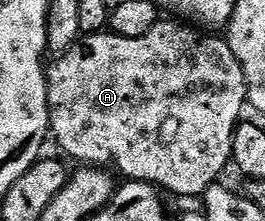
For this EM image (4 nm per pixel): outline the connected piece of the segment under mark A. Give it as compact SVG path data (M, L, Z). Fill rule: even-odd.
M160 20L156 22L155 27L149 32L145 32L145 36L137 36L136 38L122 38L120 34L114 32L96 32L90 36L84 37L82 41L78 43L74 48L66 51L55 63L50 63L49 66L49 97L51 100L51 134L59 141L59 146L68 154L71 158L76 158L77 163L86 164L88 167L98 167L98 168L112 168L111 166L116 166L124 175L124 179L130 180L132 182L150 182L164 191L172 190L175 194L180 194L183 198L191 198L194 194L199 194L199 196L206 195L207 189L209 187L216 185L220 181L219 178L223 174L223 169L228 165L229 167L233 162L234 155L234 144L235 144L235 130L239 126L241 119L244 117L243 105L246 107L248 105L249 99L247 97L247 77L243 71L243 64L241 60L237 58L233 52L233 48L227 43L226 37L216 36L214 33L208 32L202 28L196 28L194 25L188 24L183 20L167 20L171 22L166 22L166 20Z

